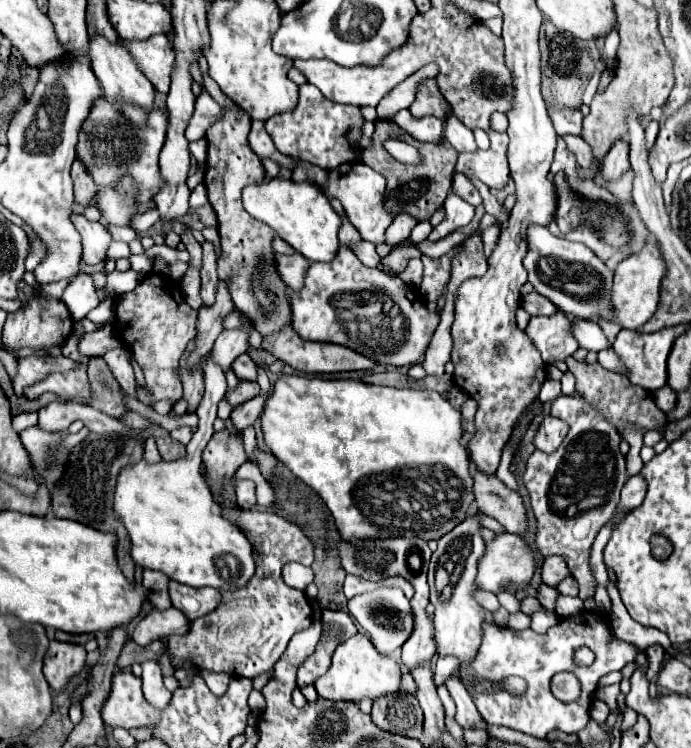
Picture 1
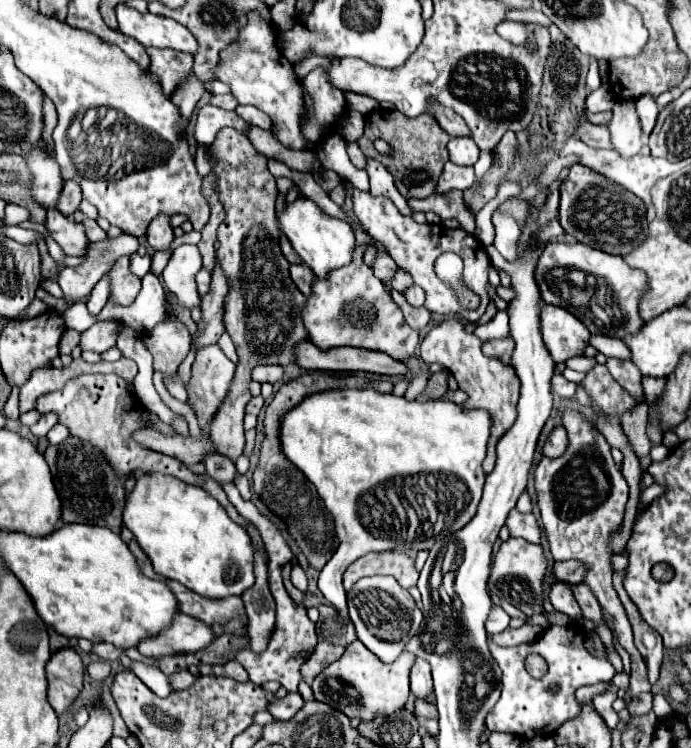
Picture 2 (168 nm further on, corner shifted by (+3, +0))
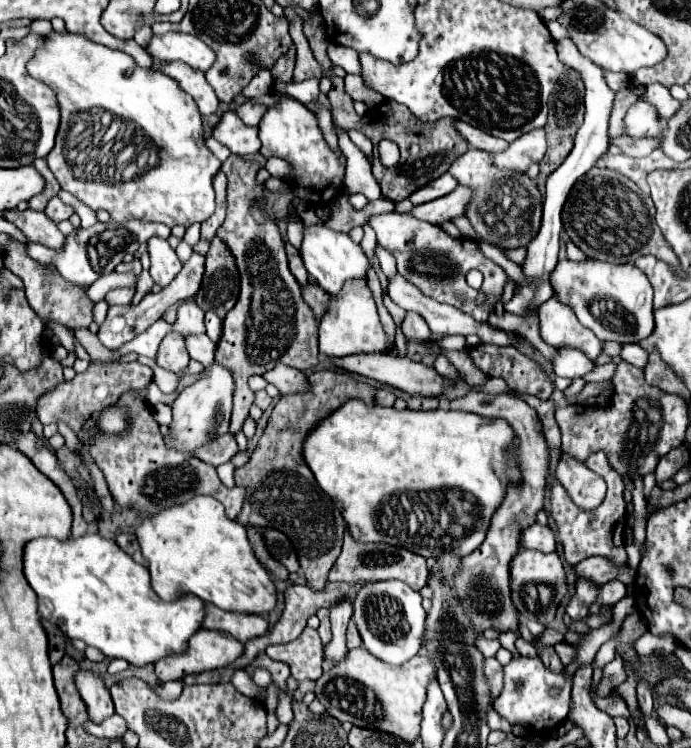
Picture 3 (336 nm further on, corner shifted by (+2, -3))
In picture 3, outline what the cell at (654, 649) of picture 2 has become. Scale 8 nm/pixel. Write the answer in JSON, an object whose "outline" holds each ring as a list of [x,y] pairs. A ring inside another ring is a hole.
{"outline":[[[641,681],[637,687],[637,699],[639,699],[639,709],[643,715],[653,713],[653,691],[647,681]]]}

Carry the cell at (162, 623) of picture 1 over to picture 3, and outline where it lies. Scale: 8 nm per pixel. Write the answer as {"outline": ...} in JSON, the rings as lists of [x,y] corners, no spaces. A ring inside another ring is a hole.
{"outline":[[[201,629],[191,637],[185,655],[167,657],[155,663],[155,673],[161,683],[183,679],[185,675],[197,675],[203,671],[227,667],[241,657],[241,651],[243,643],[233,639],[233,635],[225,631]]]}

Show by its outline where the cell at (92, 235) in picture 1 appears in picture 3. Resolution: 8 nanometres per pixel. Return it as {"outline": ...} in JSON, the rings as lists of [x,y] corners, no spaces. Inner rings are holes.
{"outline":[[[33,209],[25,211],[3,211],[1,213],[9,223],[15,223],[15,227],[31,241],[31,243],[41,243],[51,249],[61,249],[65,243],[65,235],[57,229],[57,225],[45,215],[37,213]]]}

